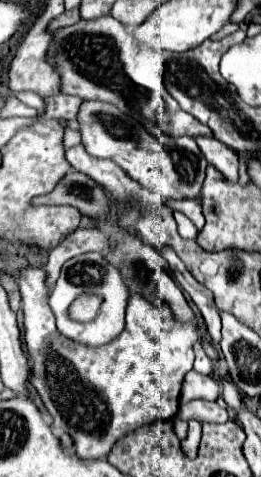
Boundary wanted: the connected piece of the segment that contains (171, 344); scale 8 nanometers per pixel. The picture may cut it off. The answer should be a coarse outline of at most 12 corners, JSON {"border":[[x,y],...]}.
{"border":[[42,268],[18,286],[32,384],[76,456],[178,412],[192,324],[128,298],[102,348],[54,324]]}

